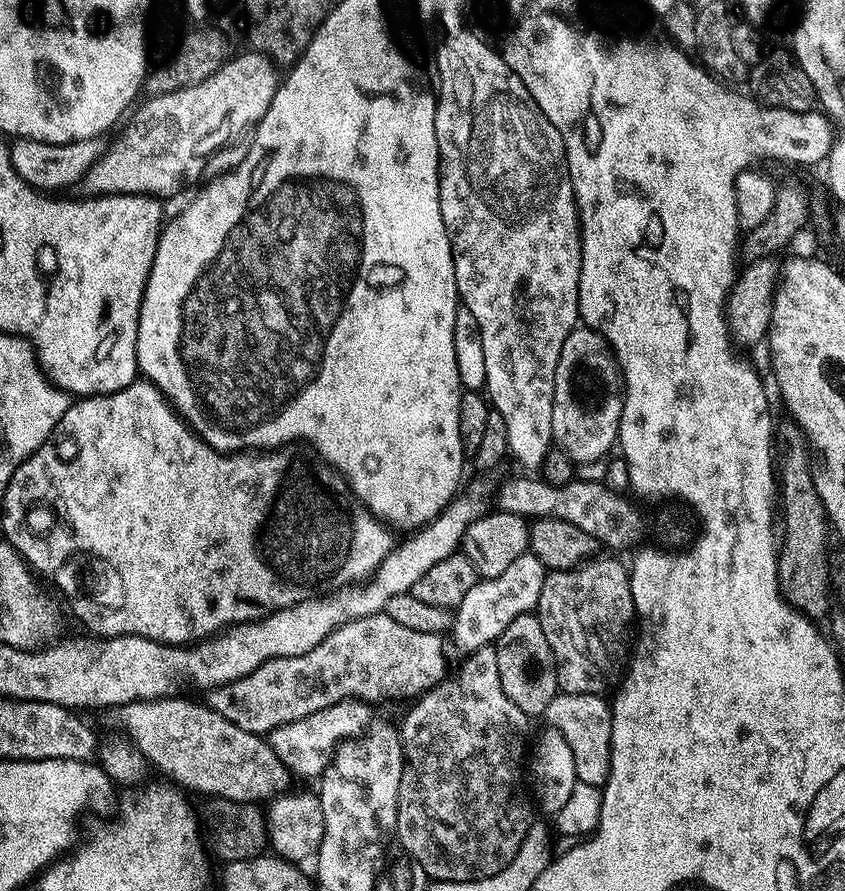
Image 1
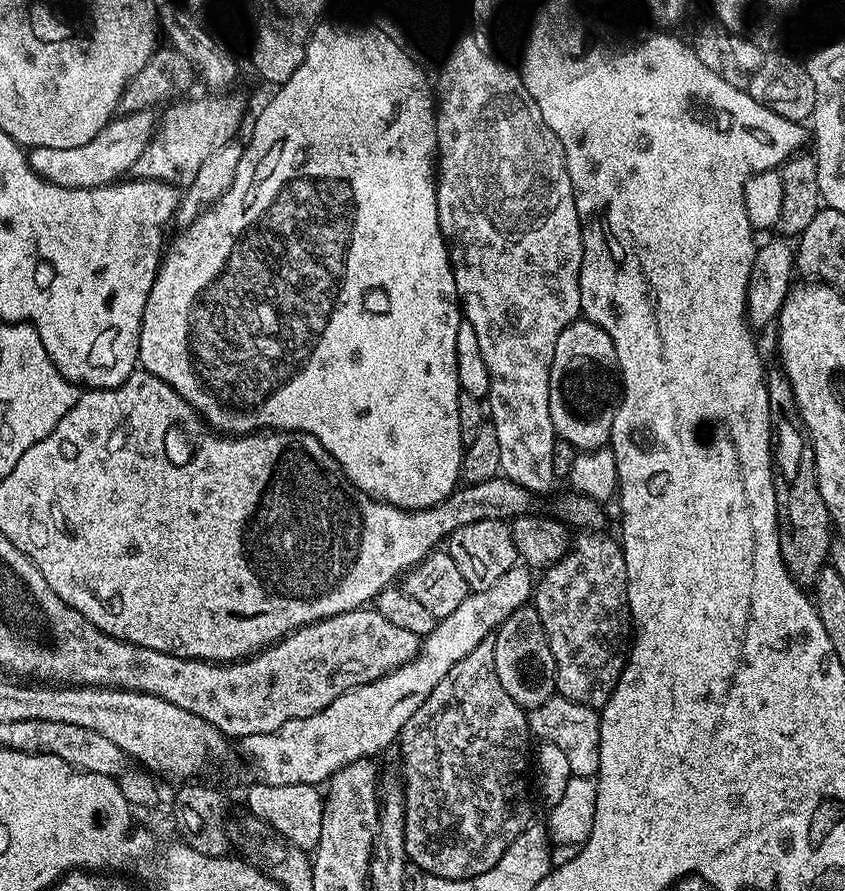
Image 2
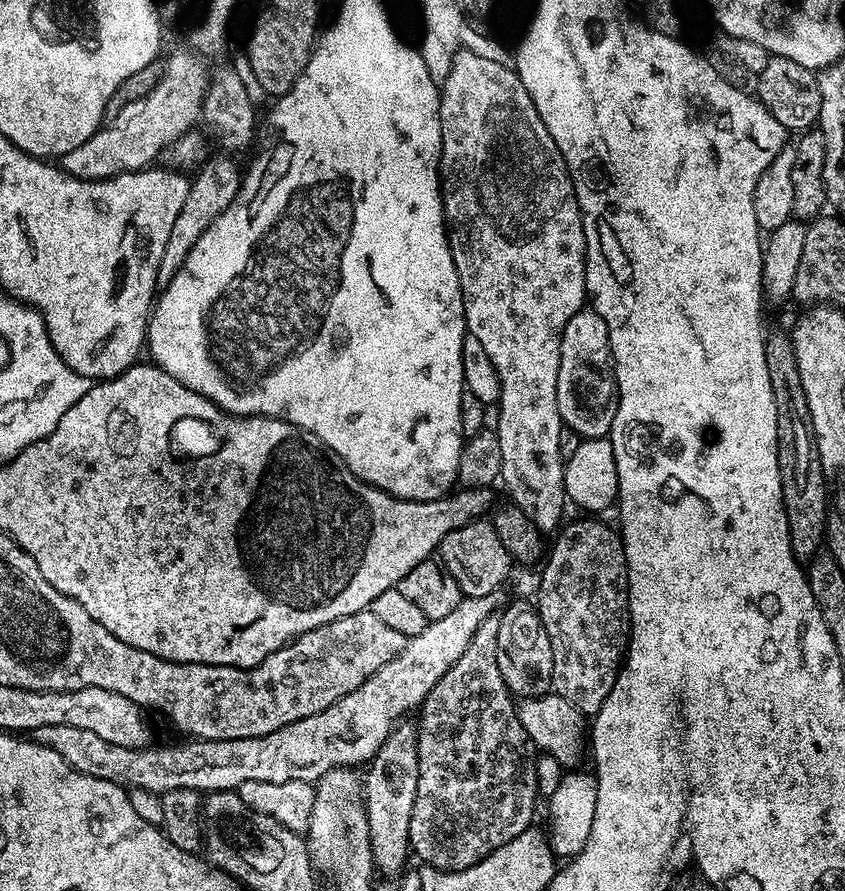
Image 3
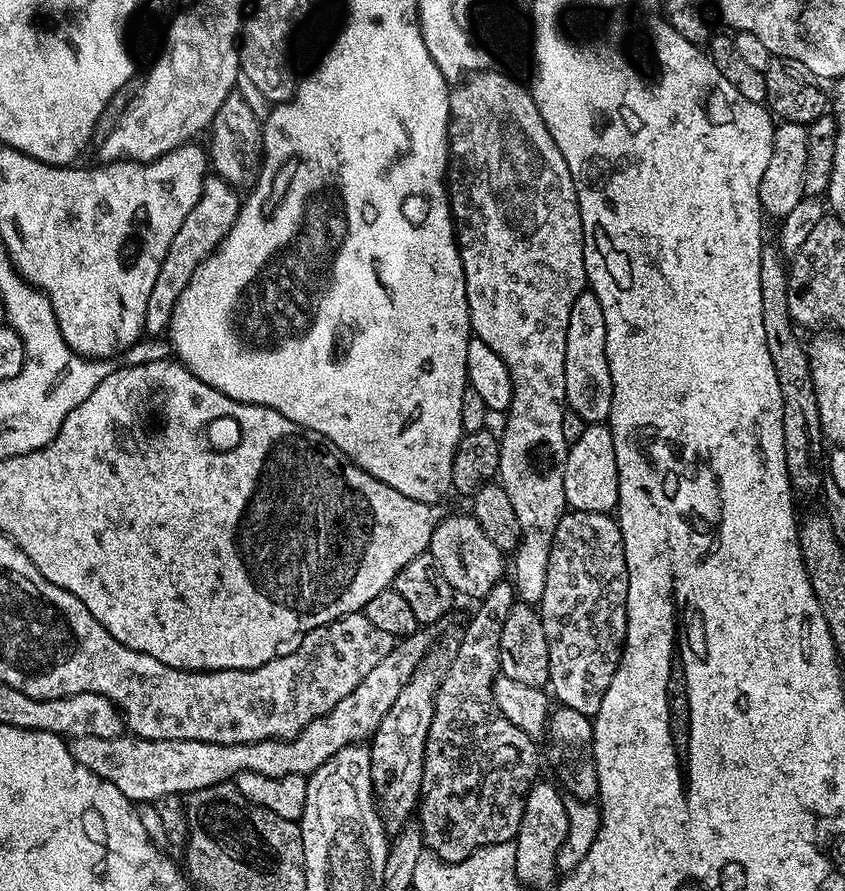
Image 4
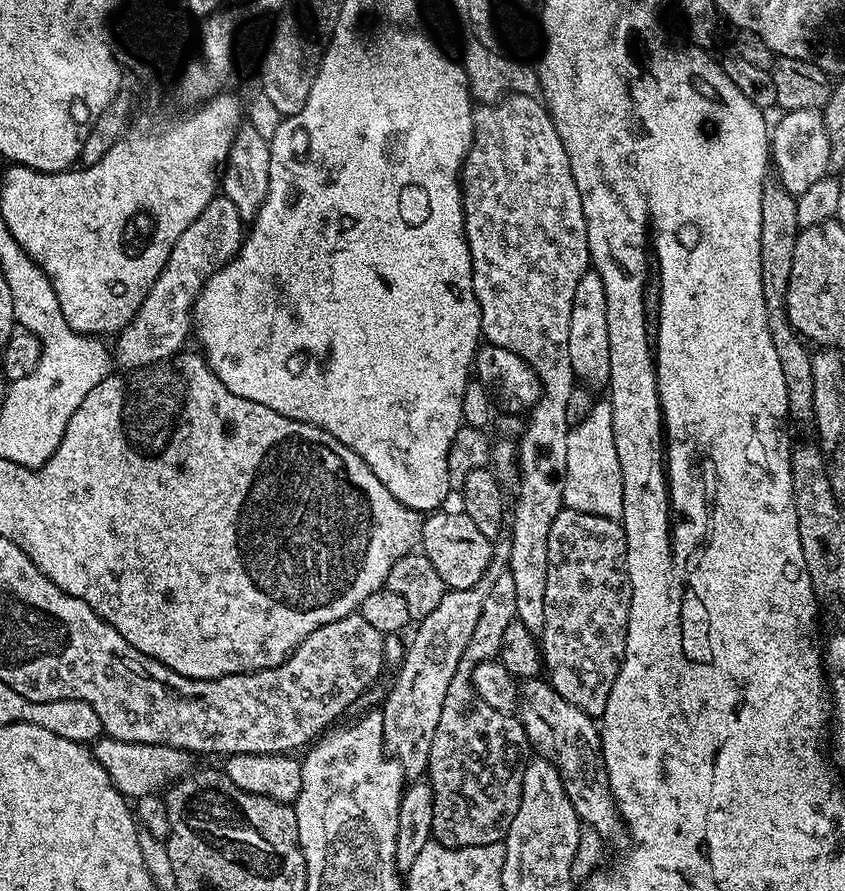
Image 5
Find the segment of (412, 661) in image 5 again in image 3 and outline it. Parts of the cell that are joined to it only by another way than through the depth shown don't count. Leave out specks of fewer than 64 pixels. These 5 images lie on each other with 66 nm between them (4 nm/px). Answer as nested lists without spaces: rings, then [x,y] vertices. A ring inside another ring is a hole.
[[[401,722],[382,742],[382,746],[372,755],[362,776],[364,809],[370,826],[372,862],[380,874],[400,872],[410,860],[408,839],[410,838],[410,814],[414,814],[414,794],[418,794],[418,742],[415,723]]]

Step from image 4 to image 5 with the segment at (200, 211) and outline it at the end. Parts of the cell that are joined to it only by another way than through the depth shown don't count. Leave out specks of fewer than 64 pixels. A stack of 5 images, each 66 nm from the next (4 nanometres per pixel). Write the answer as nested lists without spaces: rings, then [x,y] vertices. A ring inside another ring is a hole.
[[[217,194],[182,230],[182,238],[174,242],[174,250],[170,250],[170,258],[166,258],[166,266],[162,266],[162,274],[150,286],[150,294],[142,302],[138,314],[134,314],[132,321],[115,337],[114,360],[124,370],[146,368],[149,364],[156,364],[160,360],[169,360],[185,347],[190,340],[190,333],[194,328],[192,309],[196,306],[196,299],[204,284],[218,269],[230,263],[236,256],[236,251],[244,242],[246,235],[245,221],[241,220],[238,209],[230,198]]]

